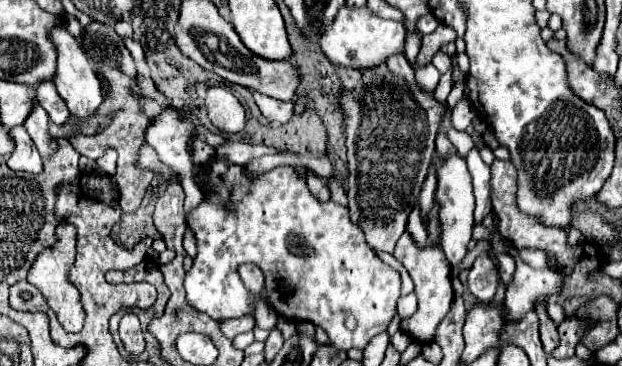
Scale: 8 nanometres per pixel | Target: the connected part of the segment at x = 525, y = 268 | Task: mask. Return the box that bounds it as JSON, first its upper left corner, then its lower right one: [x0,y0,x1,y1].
[505,246,561,318]

